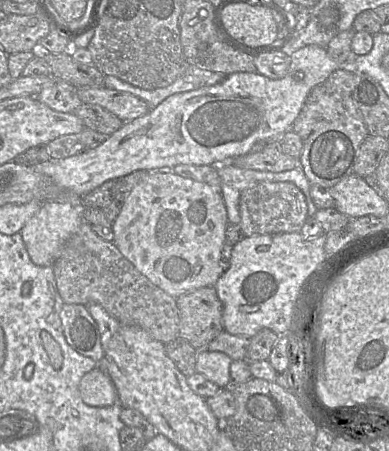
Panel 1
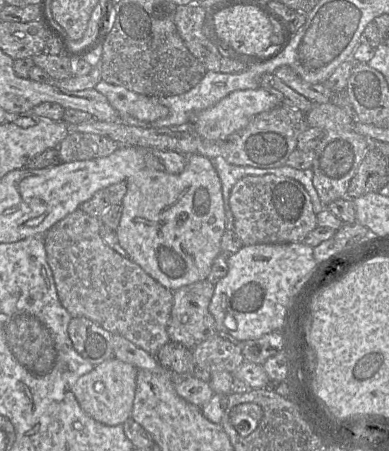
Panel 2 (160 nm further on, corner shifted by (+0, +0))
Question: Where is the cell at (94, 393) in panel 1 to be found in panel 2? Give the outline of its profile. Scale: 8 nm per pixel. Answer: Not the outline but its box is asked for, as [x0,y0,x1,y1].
[72,358,137,426]

